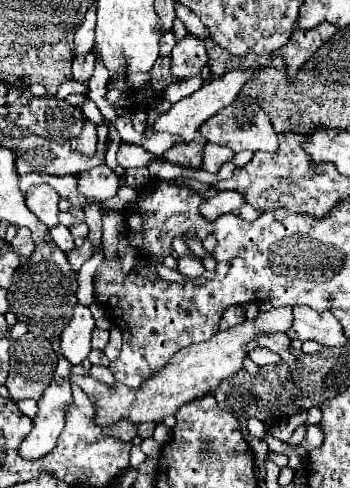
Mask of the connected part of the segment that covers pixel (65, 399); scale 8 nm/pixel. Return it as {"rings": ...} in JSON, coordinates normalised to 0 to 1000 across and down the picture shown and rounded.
{"rings":[[[169,734],[157,770],[106,828],[111,840],[94,857],[94,881],[54,914],[54,934],[66,943],[111,943],[157,918],[186,873],[186,836],[203,828],[197,762],[203,746],[186,734]]]}

